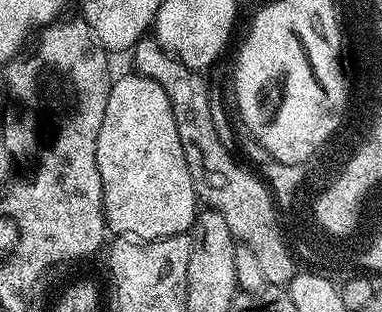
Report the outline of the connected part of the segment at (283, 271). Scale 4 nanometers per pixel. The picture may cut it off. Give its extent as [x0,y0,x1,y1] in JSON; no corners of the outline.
[131,39,295,287]

